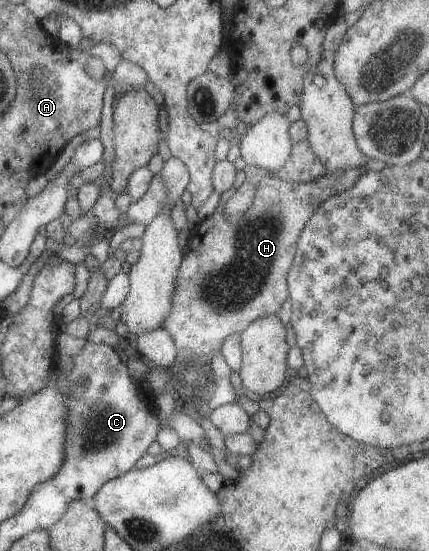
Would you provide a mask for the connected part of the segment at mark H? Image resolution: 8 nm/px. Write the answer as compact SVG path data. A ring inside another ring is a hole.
M365 165L350 169L335 169L306 183L291 183L273 176L263 177L256 186L252 205L235 227L225 220L223 204L221 206L216 204L209 220L205 224L200 223L202 230L187 242L187 252L183 254L177 271L172 309L160 327L169 333L176 347L176 357L172 366L167 367L172 370L174 378L183 380L183 384L190 385L192 388L207 384L213 380L213 376L207 375L210 358L213 353L220 350L224 338L240 333L253 320L263 318L267 314L275 314L281 308L283 300L287 298L285 276L293 260L299 232L321 203L338 192L351 189L364 170L366 170Z

